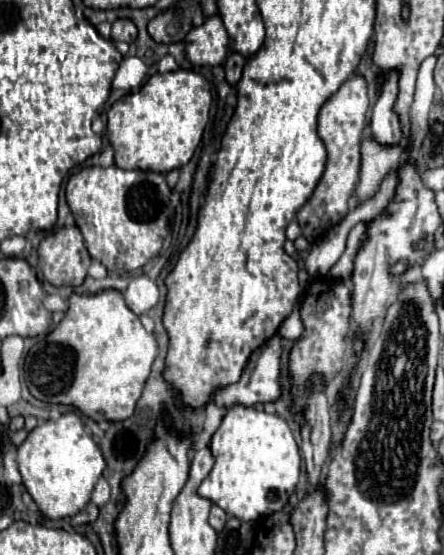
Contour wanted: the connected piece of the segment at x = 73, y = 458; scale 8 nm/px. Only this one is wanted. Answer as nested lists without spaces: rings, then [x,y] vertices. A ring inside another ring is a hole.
[[[65,413],[57,421],[37,425],[25,443],[19,445],[17,463],[25,489],[37,503],[39,511],[49,519],[73,517],[85,509],[91,499],[91,491],[105,469],[105,459],[99,447],[85,433],[85,427],[75,413]]]

